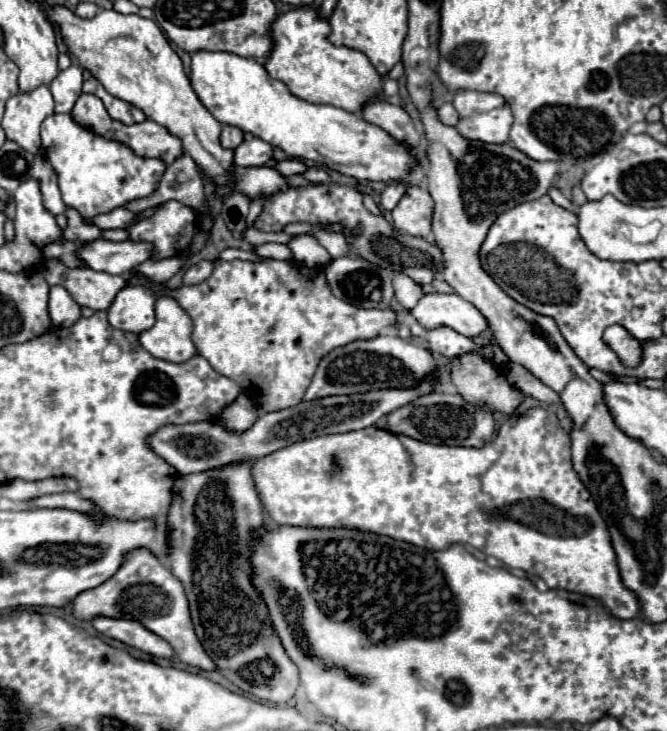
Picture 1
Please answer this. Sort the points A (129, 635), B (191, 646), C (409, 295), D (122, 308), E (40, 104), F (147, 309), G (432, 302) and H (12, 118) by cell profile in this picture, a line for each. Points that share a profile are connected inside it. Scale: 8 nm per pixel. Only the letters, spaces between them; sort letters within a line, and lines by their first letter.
A
B
C
D F
E H
G

